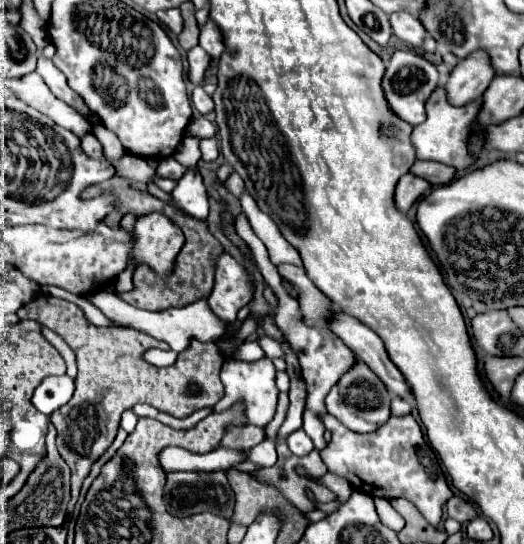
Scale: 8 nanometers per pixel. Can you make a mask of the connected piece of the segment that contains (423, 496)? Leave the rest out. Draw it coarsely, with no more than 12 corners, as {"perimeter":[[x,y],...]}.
{"perimeter":[[330,414],[330,472],[410,500],[432,526],[452,496],[410,414],[372,434]]}

